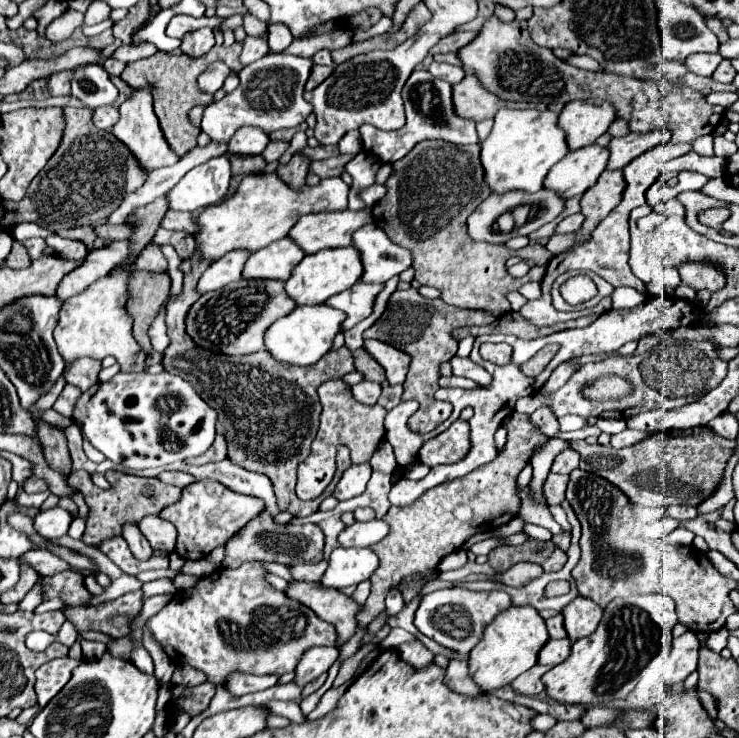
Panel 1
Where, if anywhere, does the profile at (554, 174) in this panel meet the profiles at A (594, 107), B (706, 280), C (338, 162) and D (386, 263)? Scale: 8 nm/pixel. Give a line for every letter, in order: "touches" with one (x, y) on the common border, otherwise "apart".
A: touches (582, 147)
B: apart
C: apart
D: apart

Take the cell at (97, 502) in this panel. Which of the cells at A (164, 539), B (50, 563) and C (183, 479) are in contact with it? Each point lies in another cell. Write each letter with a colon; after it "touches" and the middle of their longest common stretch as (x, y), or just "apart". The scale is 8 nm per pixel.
A: touches (148, 516)
B: apart
C: touches (168, 483)

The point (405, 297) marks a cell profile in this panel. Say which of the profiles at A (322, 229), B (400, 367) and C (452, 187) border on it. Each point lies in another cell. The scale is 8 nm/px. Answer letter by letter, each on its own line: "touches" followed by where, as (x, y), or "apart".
A: apart
B: touches (398, 349)
C: touches (466, 308)

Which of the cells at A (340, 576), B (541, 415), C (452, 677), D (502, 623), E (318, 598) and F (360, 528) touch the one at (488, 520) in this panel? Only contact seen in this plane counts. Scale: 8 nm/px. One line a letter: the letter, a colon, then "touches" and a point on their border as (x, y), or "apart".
A: touches (378, 561)
B: touches (537, 427)
C: apart
D: apart
E: touches (356, 618)
F: touches (386, 534)

